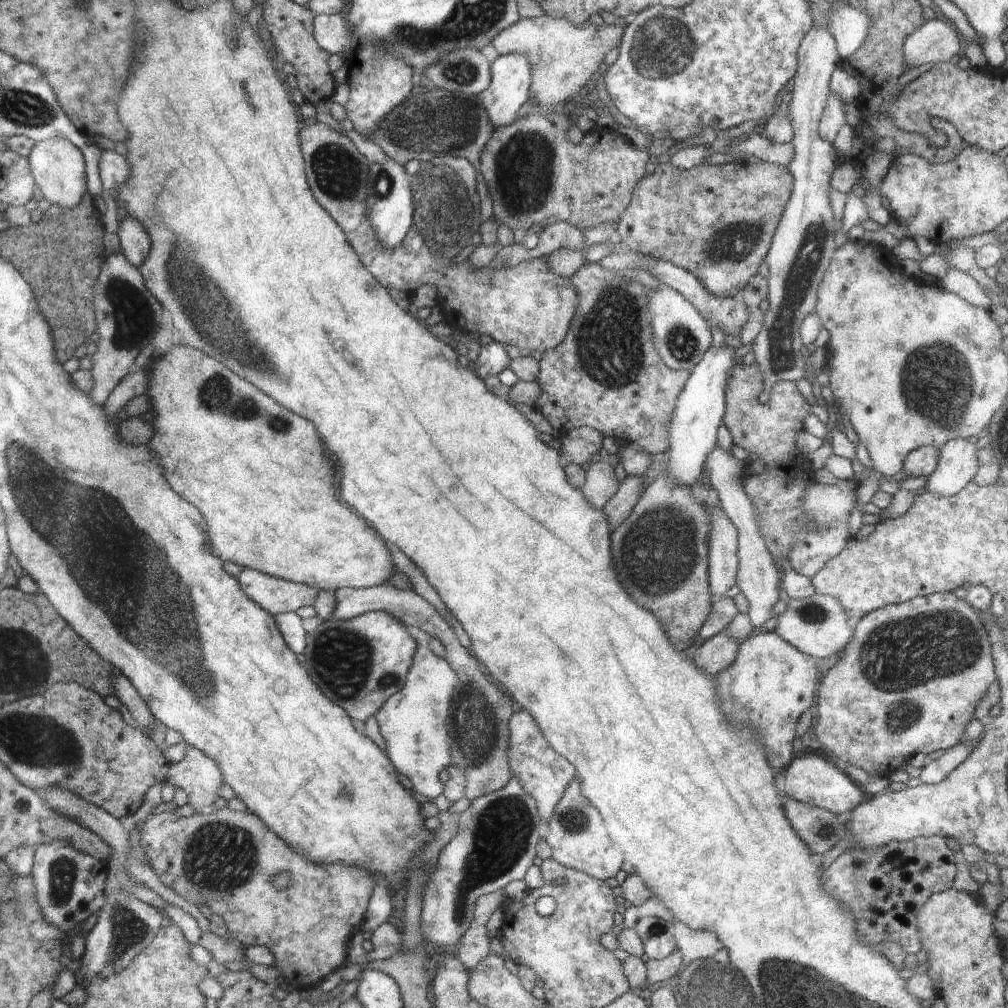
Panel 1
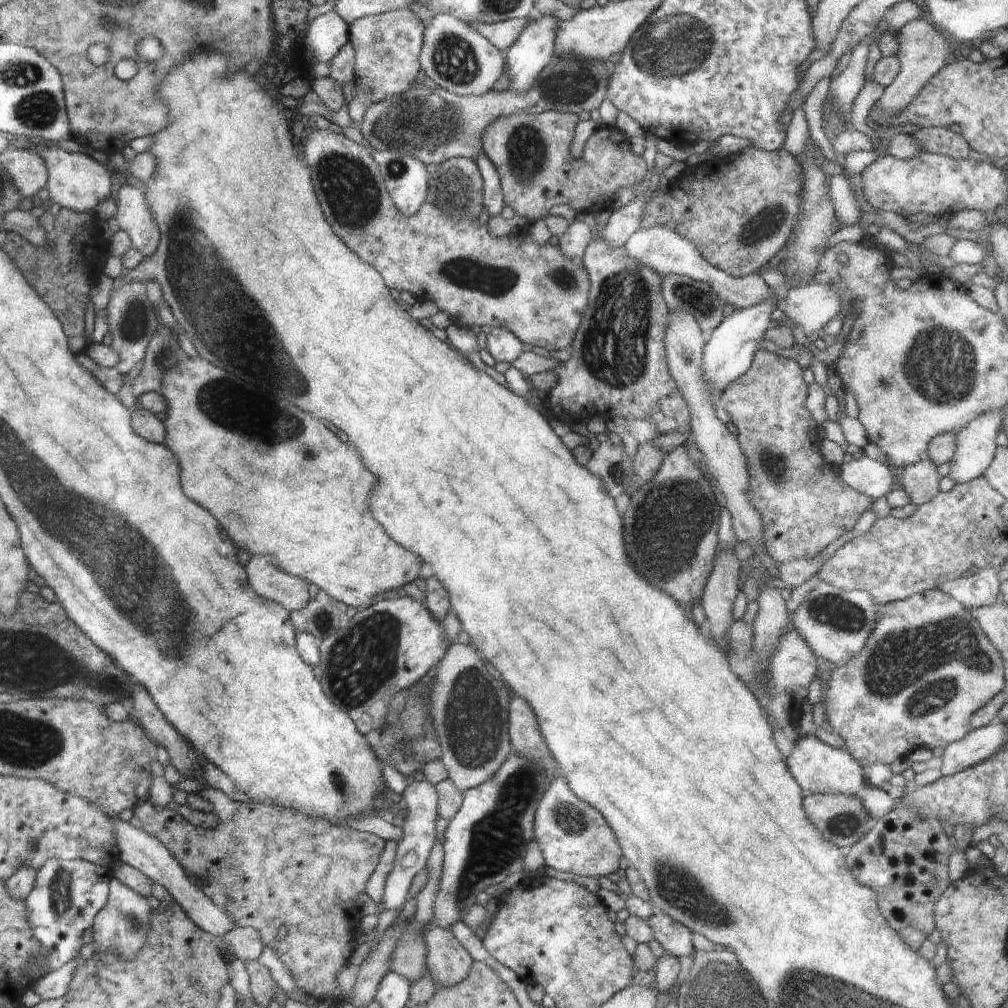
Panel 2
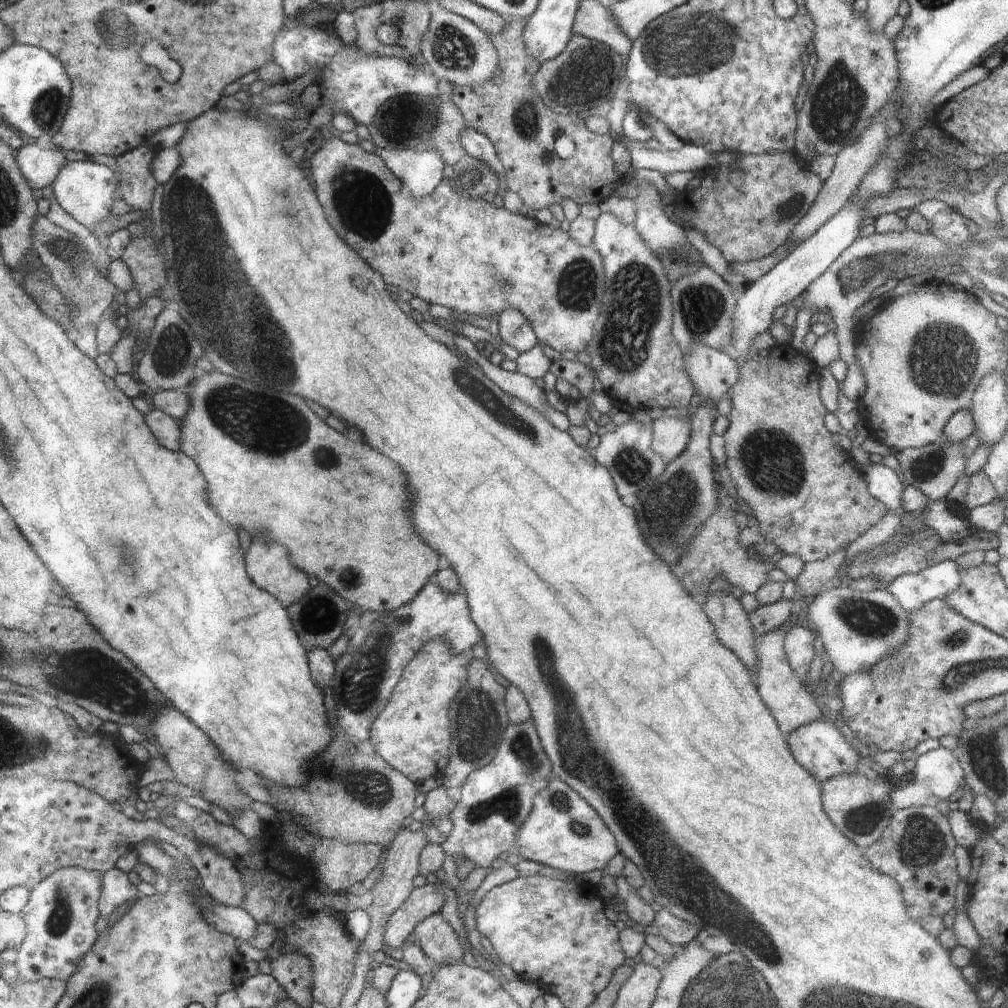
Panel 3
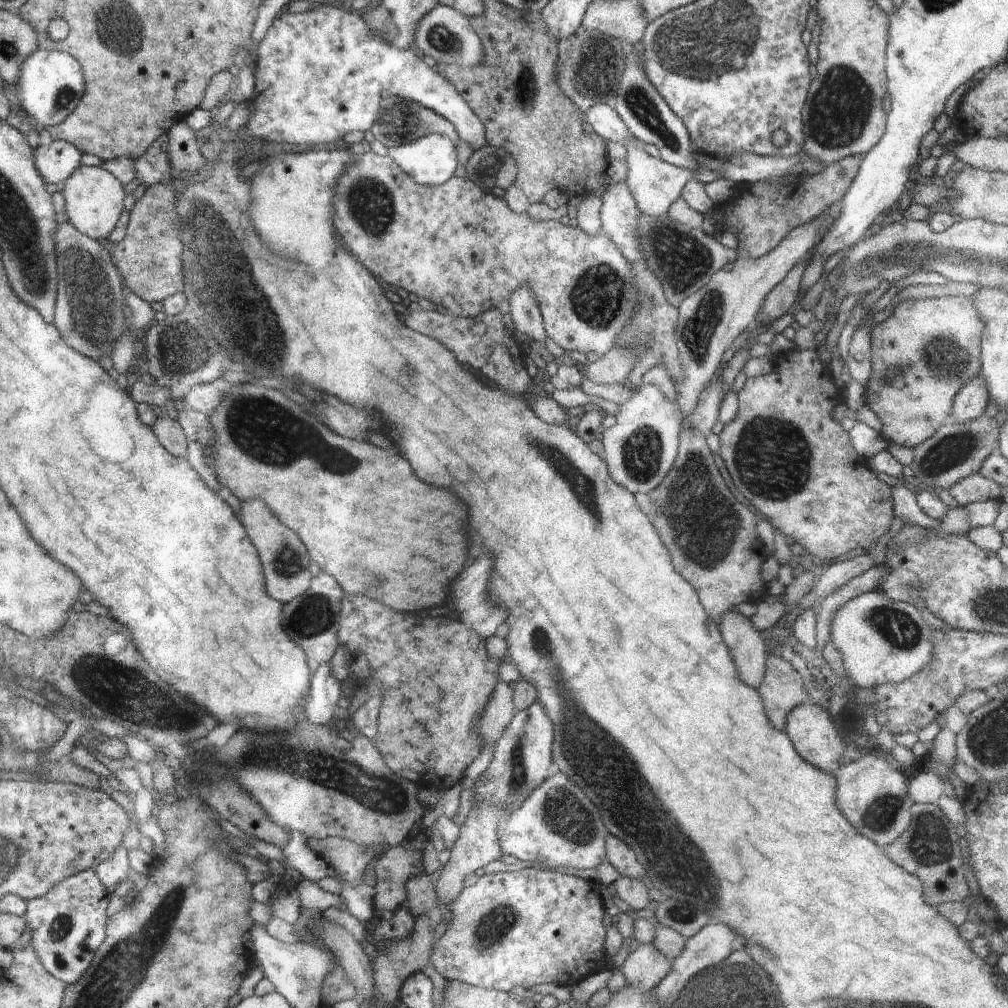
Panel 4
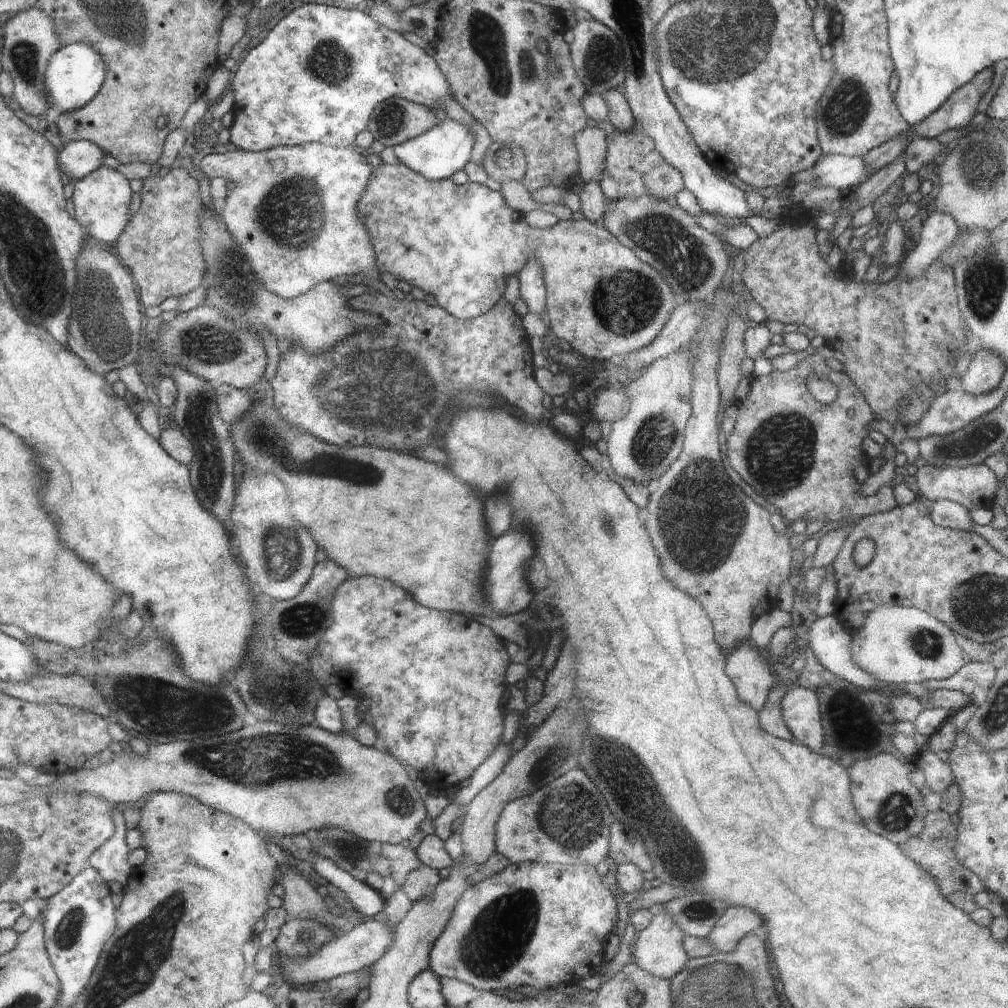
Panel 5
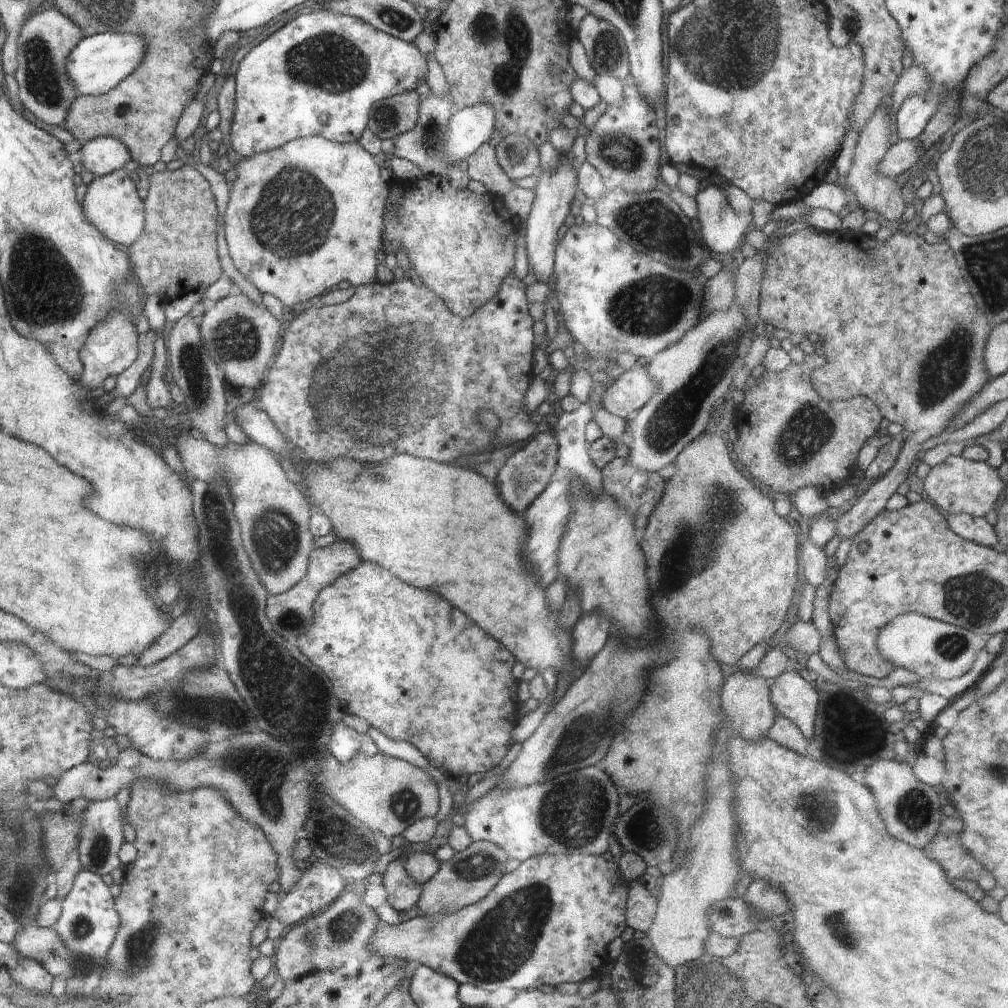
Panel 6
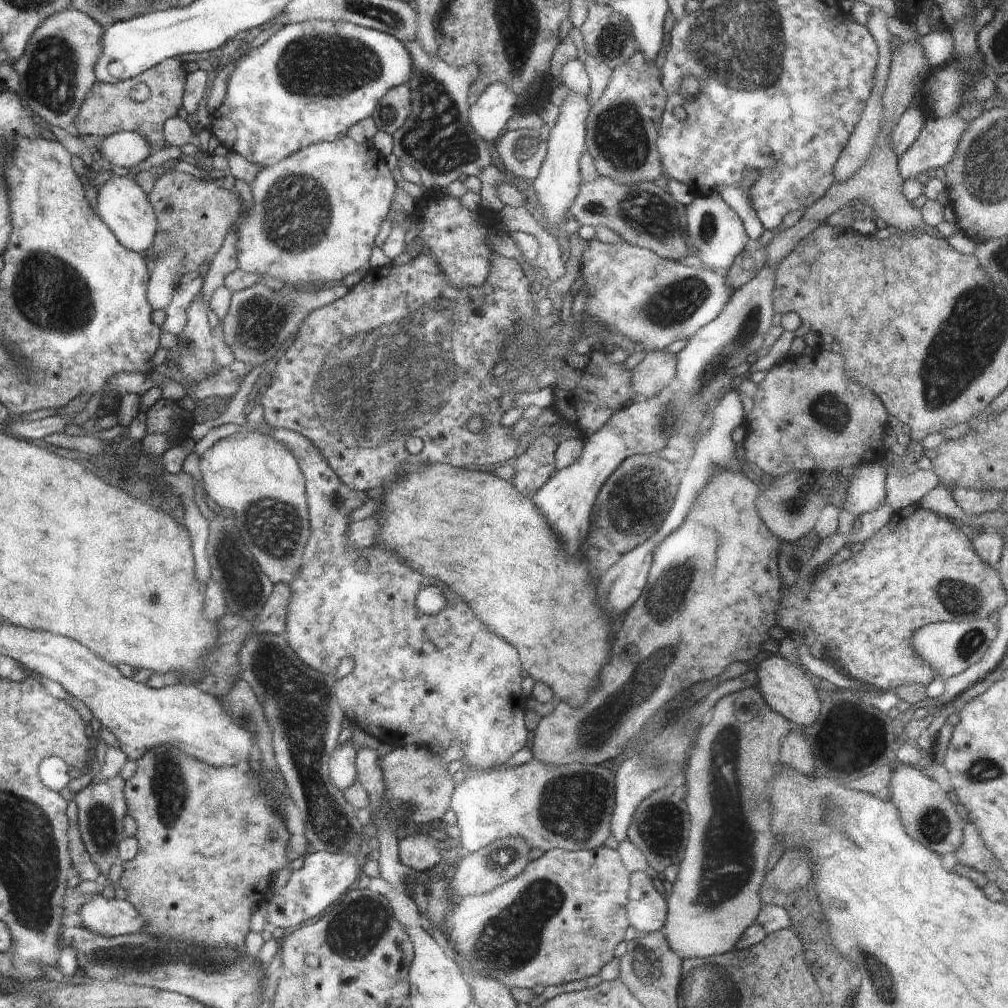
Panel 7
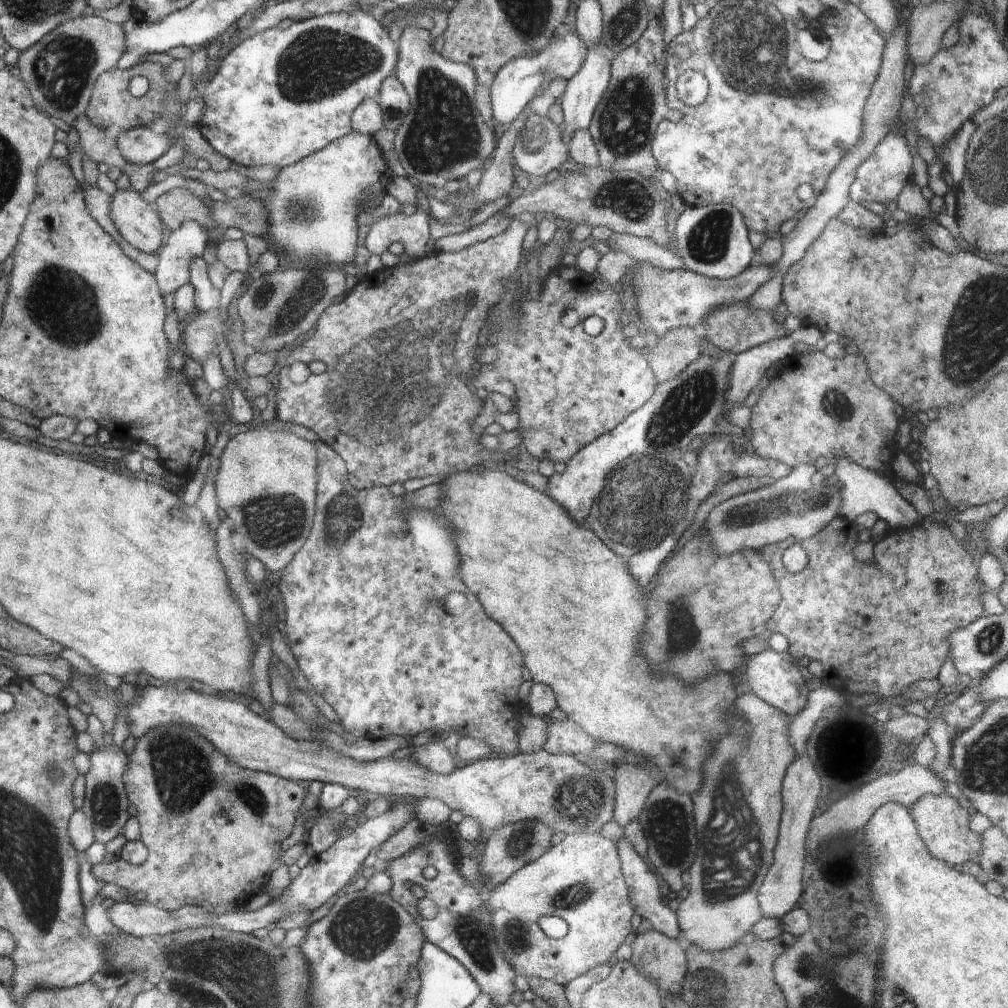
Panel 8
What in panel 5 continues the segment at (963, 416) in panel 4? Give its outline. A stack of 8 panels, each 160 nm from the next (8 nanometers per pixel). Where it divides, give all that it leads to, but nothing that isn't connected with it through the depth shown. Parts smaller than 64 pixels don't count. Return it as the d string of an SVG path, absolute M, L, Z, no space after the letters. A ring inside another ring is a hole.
M977 345L973 352L968 369L959 379L964 392L978 396L992 392L1004 377L1006 364L988 348Z

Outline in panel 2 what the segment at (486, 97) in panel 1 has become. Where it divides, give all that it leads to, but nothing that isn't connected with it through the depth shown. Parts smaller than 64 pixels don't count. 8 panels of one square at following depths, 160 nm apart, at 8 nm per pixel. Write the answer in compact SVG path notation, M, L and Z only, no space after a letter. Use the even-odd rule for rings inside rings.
M534 14L531 22L521 32L520 38L516 40L505 54L505 72L508 76L507 90L523 95L527 93L536 82L536 78L544 67L553 59L554 39L557 38L557 20L554 17Z

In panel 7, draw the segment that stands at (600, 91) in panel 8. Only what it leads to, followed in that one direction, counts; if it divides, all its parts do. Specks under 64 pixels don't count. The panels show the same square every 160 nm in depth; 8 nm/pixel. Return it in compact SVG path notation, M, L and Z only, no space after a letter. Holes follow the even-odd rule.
M570 91L570 95L564 105L560 107L561 115L553 128L548 129L548 150L545 160L541 164L541 170L537 178L532 181L536 195L537 210L540 210L543 222L556 226L567 220L569 208L573 205L574 199L578 196L582 184L580 173L580 160L582 153L588 147L588 128L586 126L589 118L590 100L588 92L586 95Z

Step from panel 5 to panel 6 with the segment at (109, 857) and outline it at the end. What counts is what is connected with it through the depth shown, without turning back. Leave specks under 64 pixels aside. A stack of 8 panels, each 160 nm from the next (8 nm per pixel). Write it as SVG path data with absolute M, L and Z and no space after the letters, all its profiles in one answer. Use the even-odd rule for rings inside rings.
M114 797L105 801L92 803L83 811L81 840L78 844L78 856L81 866L92 872L110 874L120 866L120 850L125 834L122 834L122 812Z

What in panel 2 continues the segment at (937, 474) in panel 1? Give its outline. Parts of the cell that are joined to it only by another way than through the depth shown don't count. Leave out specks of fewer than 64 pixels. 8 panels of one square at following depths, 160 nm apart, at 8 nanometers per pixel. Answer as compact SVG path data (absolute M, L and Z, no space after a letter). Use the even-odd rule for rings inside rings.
M997 411L996 413L982 413L974 420L971 420L960 432L955 436L955 451L950 464L949 477L954 480L956 485L969 483L971 480L982 477L984 471L990 466L996 445L996 435L1001 430L1001 422L1004 413Z

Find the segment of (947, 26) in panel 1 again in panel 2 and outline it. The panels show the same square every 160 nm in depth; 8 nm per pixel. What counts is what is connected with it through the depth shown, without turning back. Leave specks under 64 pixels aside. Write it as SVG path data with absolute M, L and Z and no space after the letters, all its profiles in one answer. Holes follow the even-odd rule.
M922 17L907 22L899 30L897 57L900 61L900 70L897 77L885 88L884 94L869 112L869 115L880 126L880 132L886 132L881 129L881 120L884 117L895 117L897 112L910 104L910 101L920 92L926 81L945 65L944 60L946 60L948 52L950 52L949 38L942 34L934 24L929 24Z

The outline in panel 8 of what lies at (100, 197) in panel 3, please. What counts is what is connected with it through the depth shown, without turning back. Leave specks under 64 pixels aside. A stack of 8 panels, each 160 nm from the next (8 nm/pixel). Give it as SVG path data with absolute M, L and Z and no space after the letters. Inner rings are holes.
M132 188L118 189L110 203L110 216L122 238L148 254L162 244L162 221L157 212Z

